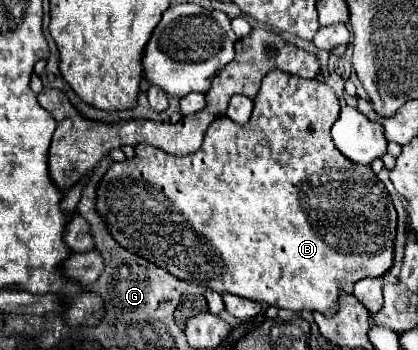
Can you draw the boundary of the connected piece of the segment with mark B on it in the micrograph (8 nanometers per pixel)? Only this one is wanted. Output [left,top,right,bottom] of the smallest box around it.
[96,71,396,315]

